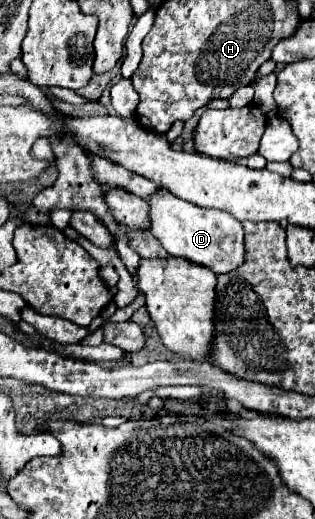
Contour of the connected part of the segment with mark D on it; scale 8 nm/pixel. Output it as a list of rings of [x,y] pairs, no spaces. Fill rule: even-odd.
[[[158,189],[150,199],[150,223],[152,235],[162,243],[162,247],[172,257],[188,259],[190,263],[202,265],[212,269],[214,273],[222,275],[234,271],[244,263],[244,229],[242,223],[236,221],[232,215],[216,209],[202,209],[188,201],[174,197],[166,189]]]

